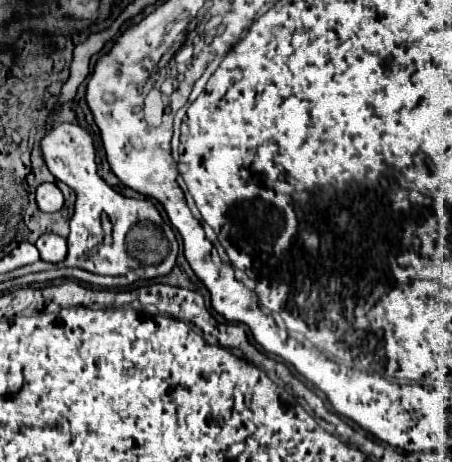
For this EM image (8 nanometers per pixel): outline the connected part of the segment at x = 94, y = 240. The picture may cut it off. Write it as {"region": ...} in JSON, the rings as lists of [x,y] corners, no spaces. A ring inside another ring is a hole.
{"region":[[[59,124],[53,128],[41,142],[43,158],[49,166],[49,172],[71,190],[75,190],[75,212],[71,218],[71,230],[67,236],[67,258],[63,266],[75,266],[93,274],[103,276],[127,276],[137,268],[137,262],[147,268],[155,266],[157,276],[165,276],[173,270],[175,258],[179,252],[177,238],[173,228],[165,222],[159,210],[143,198],[125,198],[105,184],[97,174],[95,146],[87,130],[77,124]],[[101,214],[107,214],[111,220],[111,242],[105,242]],[[91,264],[91,268],[89,268]]]}

